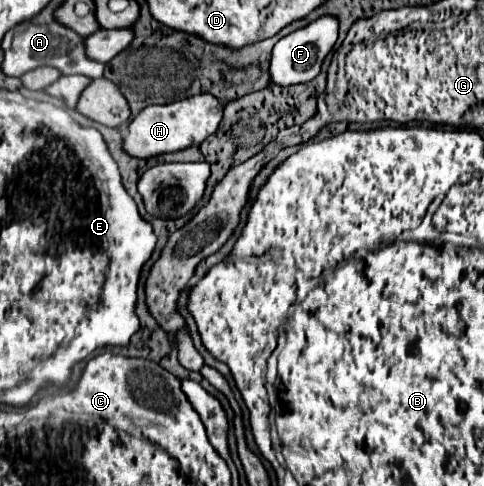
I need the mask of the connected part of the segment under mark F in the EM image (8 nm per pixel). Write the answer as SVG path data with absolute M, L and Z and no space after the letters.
M322 16L316 22L308 24L306 28L296 30L286 38L278 40L270 60L270 82L276 86L294 86L314 80L320 72L326 54L336 44L336 38L338 38L338 20L334 16Z

